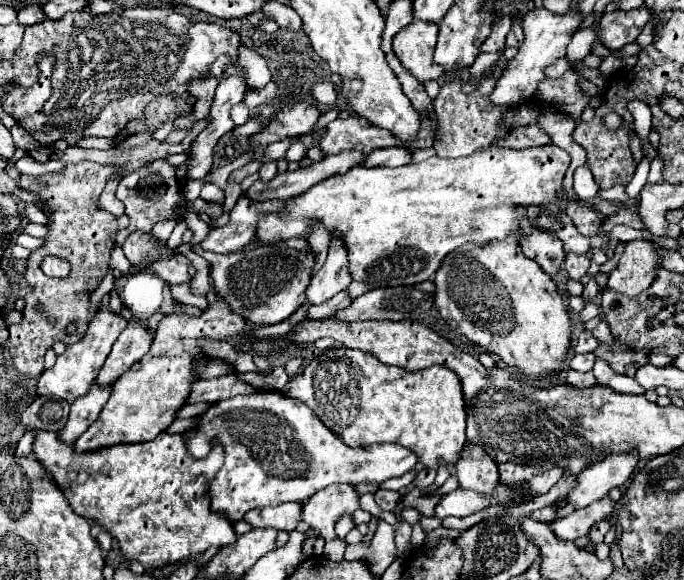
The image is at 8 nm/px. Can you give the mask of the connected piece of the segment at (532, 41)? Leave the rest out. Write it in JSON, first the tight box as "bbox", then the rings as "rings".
{"bbox":[491,8,581,108],"rings":[[[541,8],[535,12],[527,12],[527,16],[523,16],[525,42],[521,44],[517,56],[503,64],[503,72],[491,94],[491,104],[511,108],[531,100],[537,94],[539,82],[545,78],[547,66],[555,64],[559,58],[565,58],[565,48],[571,42],[571,34],[577,30],[579,22],[581,22],[581,16],[575,10],[569,10],[563,16],[541,10]]]}

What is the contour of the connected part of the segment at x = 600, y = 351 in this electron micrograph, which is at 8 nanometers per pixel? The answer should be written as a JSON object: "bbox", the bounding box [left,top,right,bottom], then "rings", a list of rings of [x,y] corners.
{"bbox":[595,340,647,374],"rings":[[[619,340],[615,342],[613,348],[605,346],[605,344],[599,344],[599,348],[595,350],[595,356],[597,358],[605,358],[609,362],[609,366],[617,372],[617,374],[623,374],[625,372],[625,364],[629,362],[635,362],[637,366],[643,366],[647,364],[647,354],[643,350],[629,350],[627,346],[623,346]]]}

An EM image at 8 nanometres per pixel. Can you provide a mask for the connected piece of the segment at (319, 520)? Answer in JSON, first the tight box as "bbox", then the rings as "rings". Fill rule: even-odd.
{"bbox":[301,484,359,562],"rings":[[[351,484],[327,486],[319,490],[319,494],[313,494],[303,504],[301,510],[303,522],[325,538],[325,556],[331,556],[331,560],[335,562],[343,560],[345,542],[335,536],[333,526],[343,514],[353,514],[357,508],[359,496]]]}

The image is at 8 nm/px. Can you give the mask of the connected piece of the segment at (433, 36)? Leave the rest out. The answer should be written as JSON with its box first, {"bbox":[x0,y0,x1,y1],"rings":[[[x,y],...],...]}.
{"bbox":[393,20,443,84],"rings":[[[413,20],[393,38],[393,52],[403,68],[419,78],[421,84],[427,80],[439,80],[443,68],[433,62],[433,48],[437,42],[437,24]]]}

